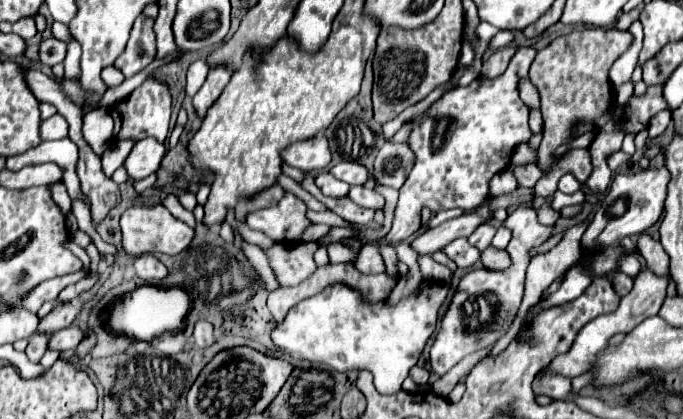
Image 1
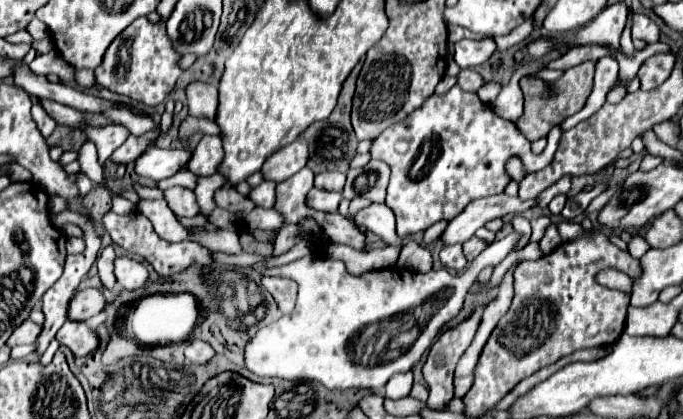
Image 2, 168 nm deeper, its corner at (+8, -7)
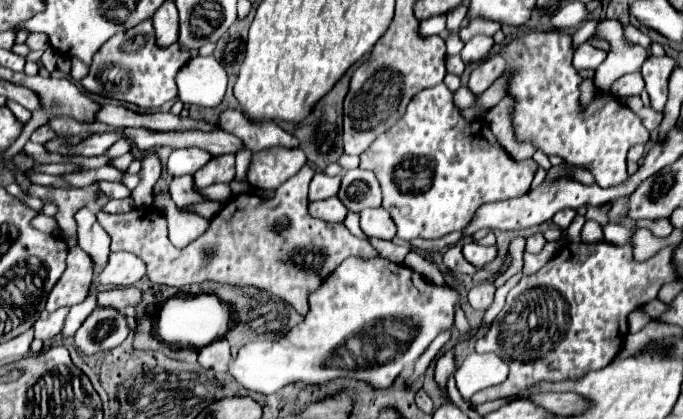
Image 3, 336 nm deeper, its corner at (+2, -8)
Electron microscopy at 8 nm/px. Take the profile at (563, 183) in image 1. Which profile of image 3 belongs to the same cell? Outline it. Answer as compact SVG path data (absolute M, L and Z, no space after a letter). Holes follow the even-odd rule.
M565 208L565 210L561 210L561 212L557 212L557 214L553 216L553 222L555 222L561 230L567 230L567 226L569 226L571 220L573 220L573 216L575 216L575 210L573 210L573 208Z

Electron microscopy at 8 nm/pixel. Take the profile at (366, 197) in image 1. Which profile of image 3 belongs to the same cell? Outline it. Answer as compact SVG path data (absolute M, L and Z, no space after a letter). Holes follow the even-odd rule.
M365 208L361 210L361 230L367 236L393 240L395 238L395 224L385 208Z

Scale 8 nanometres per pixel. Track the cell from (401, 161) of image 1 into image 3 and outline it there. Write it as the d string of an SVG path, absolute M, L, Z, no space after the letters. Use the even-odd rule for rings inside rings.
M361 168L347 170L341 182L339 200L351 212L381 206L381 188L377 176L371 170L361 170Z

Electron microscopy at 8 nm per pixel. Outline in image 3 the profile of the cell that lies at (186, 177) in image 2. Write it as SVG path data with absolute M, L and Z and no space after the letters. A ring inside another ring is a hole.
M181 176L181 178L173 178L171 182L171 198L173 202L181 208L187 204L197 204L197 202L205 202L205 196L199 198L199 194L195 192L195 180L193 176Z

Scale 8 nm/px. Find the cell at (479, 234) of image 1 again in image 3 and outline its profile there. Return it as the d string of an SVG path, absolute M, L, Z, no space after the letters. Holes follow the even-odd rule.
M467 240L463 244L463 256L477 268L491 262L495 254L497 254L497 246L481 246L481 244L475 244L473 240Z

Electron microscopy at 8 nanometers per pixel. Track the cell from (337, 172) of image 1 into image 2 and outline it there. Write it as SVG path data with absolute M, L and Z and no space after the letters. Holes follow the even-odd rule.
M319 173L315 175L315 187L325 191L341 191L345 185L345 173Z

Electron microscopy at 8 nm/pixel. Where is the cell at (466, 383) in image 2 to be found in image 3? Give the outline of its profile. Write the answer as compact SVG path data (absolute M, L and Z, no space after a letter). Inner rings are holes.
M473 352L459 366L455 380L461 396L469 400L475 392L501 384L507 378L507 374L509 374L509 366L499 356Z

